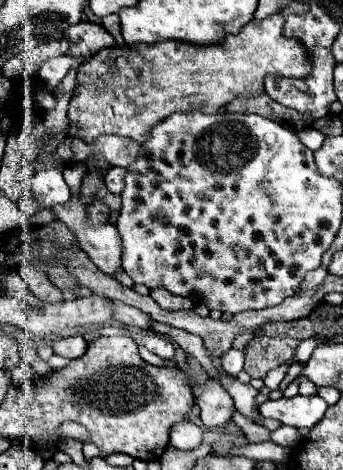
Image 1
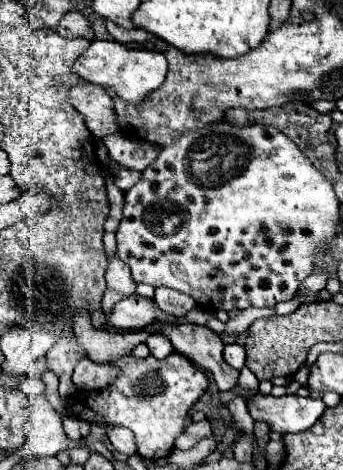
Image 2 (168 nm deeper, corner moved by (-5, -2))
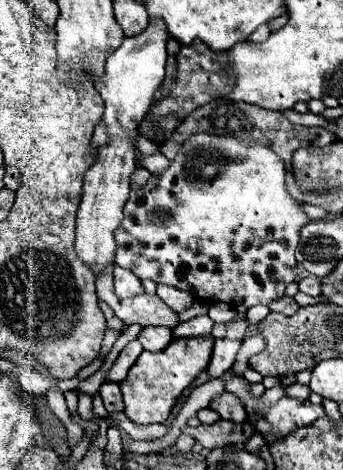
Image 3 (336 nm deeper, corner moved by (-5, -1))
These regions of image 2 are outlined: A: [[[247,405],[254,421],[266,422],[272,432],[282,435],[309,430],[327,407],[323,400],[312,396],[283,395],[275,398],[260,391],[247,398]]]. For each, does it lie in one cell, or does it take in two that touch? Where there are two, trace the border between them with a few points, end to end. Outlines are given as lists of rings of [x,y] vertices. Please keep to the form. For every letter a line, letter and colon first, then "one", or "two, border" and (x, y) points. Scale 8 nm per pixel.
A: one

